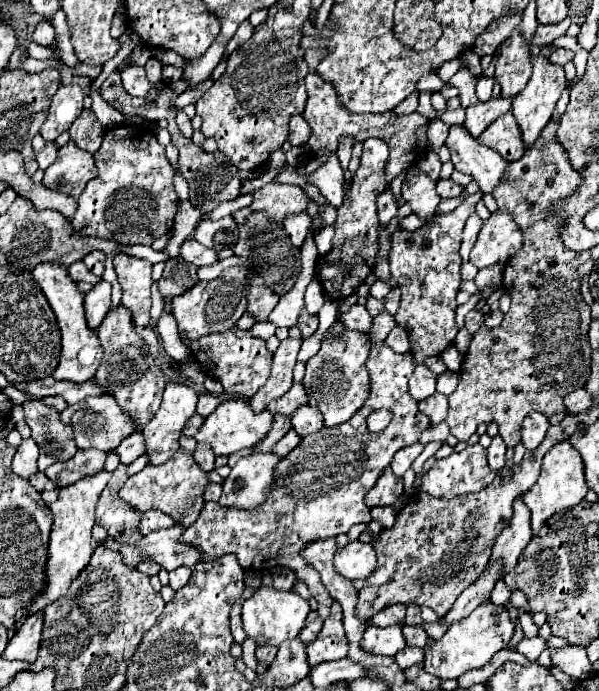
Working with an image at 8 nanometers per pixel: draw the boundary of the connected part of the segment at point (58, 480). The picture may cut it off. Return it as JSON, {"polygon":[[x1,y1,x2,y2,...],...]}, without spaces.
{"polygon":[[78,451,70,461,64,463,54,463,52,467,46,469,46,475,50,481,56,483,56,489,68,487,82,477,96,475,98,471,104,469,106,463,106,453,104,451]]}

